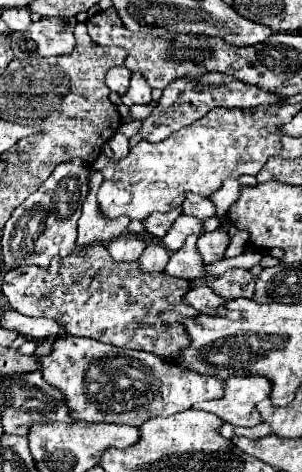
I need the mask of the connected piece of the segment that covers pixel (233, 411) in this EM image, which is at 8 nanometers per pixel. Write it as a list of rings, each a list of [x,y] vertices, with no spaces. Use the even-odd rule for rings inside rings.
[[[228,377],[224,379],[224,397],[196,405],[196,409],[210,411],[226,423],[254,427],[260,423],[254,405],[266,399],[268,393],[270,381],[266,377]]]

